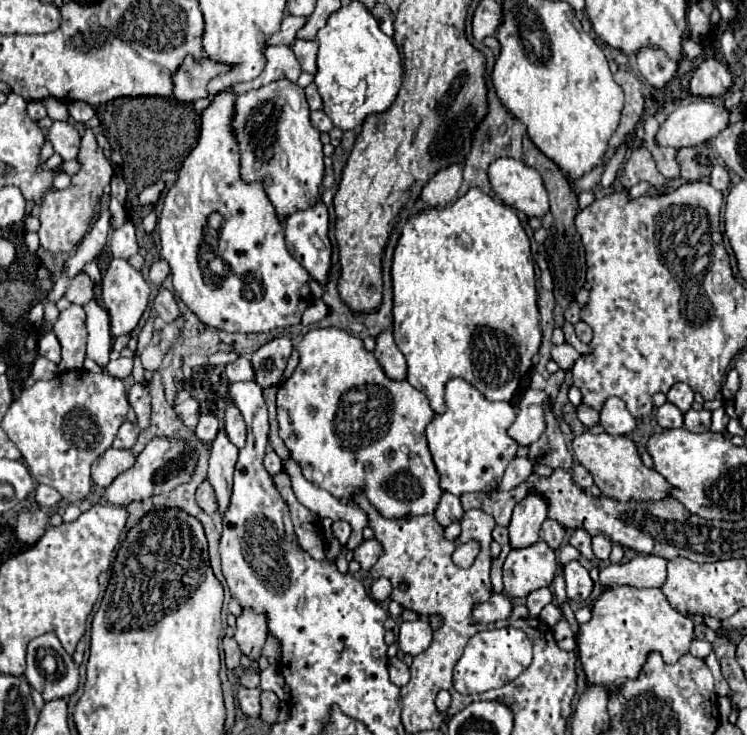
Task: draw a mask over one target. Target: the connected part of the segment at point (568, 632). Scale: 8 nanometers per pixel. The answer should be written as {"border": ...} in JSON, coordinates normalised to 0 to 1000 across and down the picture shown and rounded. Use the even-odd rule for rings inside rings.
{"border":[[[750,844],[740,854],[739,860],[742,864],[742,868],[746,873],[754,871],[758,867],[766,867],[767,860],[763,854],[763,849],[760,845],[756,844]]]}

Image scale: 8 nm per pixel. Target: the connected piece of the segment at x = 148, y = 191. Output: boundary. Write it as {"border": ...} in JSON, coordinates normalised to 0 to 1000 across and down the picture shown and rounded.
{"border":[[[210,248],[210,250],[205,250],[205,253],[197,253],[197,256],[186,264],[186,278],[189,278],[189,280],[194,280],[194,278],[207,278],[218,256],[221,256],[218,248]]]}

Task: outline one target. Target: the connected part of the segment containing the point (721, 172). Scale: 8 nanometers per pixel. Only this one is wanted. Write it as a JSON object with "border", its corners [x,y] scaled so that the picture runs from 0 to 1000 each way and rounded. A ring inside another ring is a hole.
{"border":[[[960,223],[960,226],[954,229],[952,239],[949,239],[949,248],[952,248],[952,253],[954,253],[954,256],[960,256],[960,259],[971,261],[971,259],[976,256],[976,237],[973,237],[971,226]]]}

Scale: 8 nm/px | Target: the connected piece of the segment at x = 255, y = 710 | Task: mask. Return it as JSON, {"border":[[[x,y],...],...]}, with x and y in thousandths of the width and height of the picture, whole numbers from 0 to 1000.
{"border":[[[320,936],[317,941],[317,952],[320,952],[320,963],[325,971],[331,974],[347,974],[347,944],[349,944],[349,936]]]}

